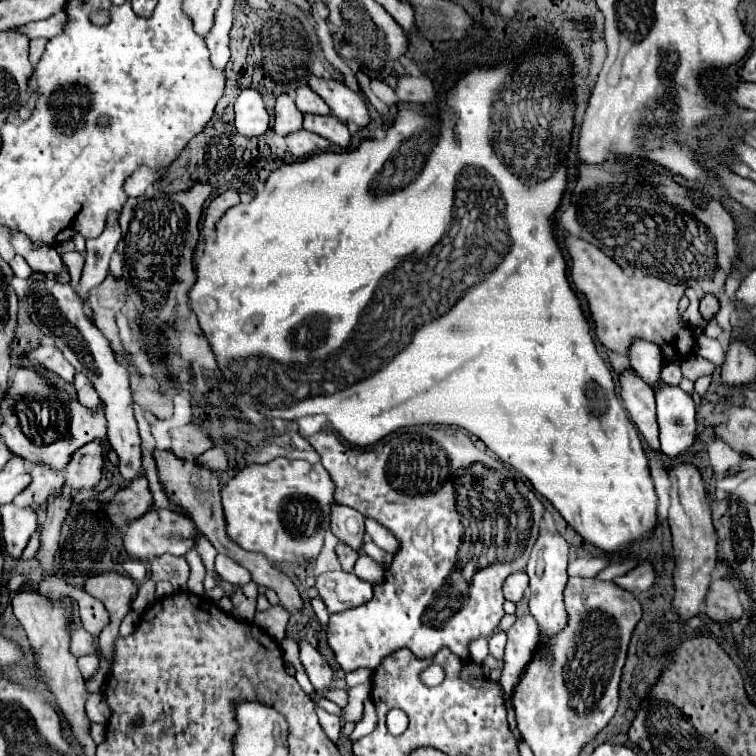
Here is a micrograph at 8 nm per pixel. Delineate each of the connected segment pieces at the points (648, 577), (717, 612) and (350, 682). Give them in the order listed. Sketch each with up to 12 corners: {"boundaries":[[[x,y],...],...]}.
{"boundaries":[[[643,563],[615,583],[633,593],[653,587],[655,569]],[[715,579],[705,599],[711,621],[743,617],[737,589]],[[351,671],[345,677],[351,689],[357,683],[369,683],[373,671]]]}

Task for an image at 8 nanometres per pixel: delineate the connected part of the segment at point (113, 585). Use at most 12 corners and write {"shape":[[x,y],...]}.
{"shape":[[107,571],[85,579],[83,589],[105,605],[111,623],[99,635],[111,663],[111,643],[137,597],[127,575]]}

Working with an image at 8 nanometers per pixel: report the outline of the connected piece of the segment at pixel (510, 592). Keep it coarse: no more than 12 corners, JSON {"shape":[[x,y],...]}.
{"shape":[[513,573],[503,583],[507,601],[521,601],[529,587],[527,573]]}

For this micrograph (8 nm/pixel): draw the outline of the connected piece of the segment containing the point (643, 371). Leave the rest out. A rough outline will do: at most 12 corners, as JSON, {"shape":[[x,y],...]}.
{"shape":[[635,339],[629,361],[635,373],[657,383],[663,357],[653,343]]}

